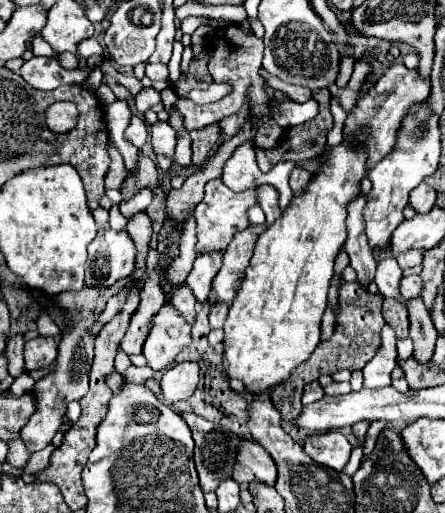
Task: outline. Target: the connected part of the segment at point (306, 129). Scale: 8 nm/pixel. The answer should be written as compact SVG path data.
M315 92L313 98L319 102L319 114L313 120L289 128L273 150L257 148L257 164L261 172L269 172L281 160L307 160L323 152L327 132L333 128L333 116L327 104L327 92Z

